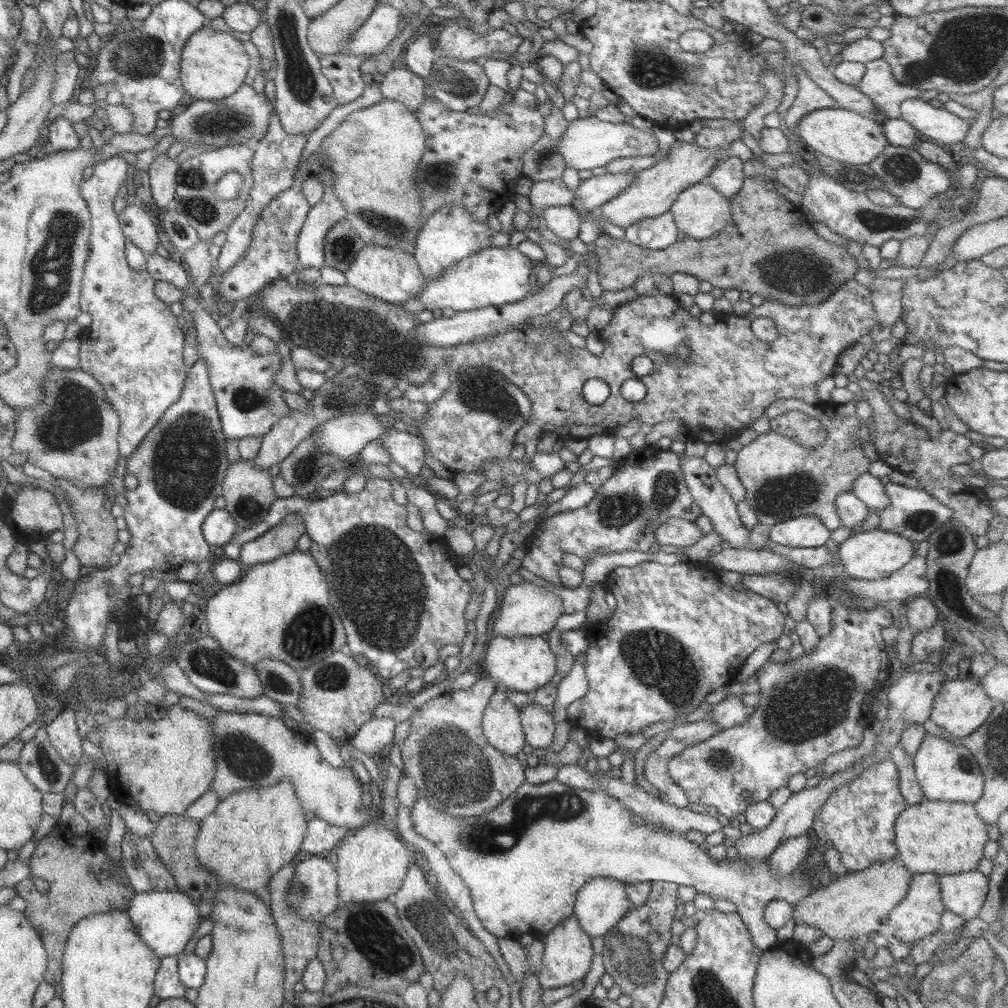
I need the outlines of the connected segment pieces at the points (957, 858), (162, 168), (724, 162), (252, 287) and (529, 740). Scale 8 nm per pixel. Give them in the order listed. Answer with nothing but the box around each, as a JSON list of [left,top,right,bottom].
[[893,801,987,876],[147,154,177,211],[702,155,744,198],[217,186,310,303],[519,704,554,750]]

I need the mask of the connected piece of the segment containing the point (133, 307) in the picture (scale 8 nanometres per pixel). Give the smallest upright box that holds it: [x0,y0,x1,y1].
[77,156,187,458]

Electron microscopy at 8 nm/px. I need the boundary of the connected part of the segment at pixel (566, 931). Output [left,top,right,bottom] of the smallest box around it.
[535,917,594,991]

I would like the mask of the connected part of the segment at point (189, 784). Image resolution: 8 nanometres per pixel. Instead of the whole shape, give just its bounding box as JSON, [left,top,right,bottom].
[85,703,215,824]

